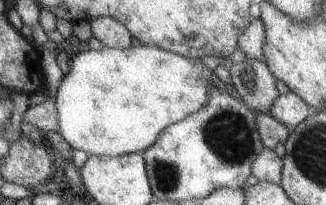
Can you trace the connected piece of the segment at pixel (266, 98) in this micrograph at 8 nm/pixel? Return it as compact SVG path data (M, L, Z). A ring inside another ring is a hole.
M244 58L229 66L231 84L241 100L259 113L269 113L269 106L277 99L275 79L264 61Z

